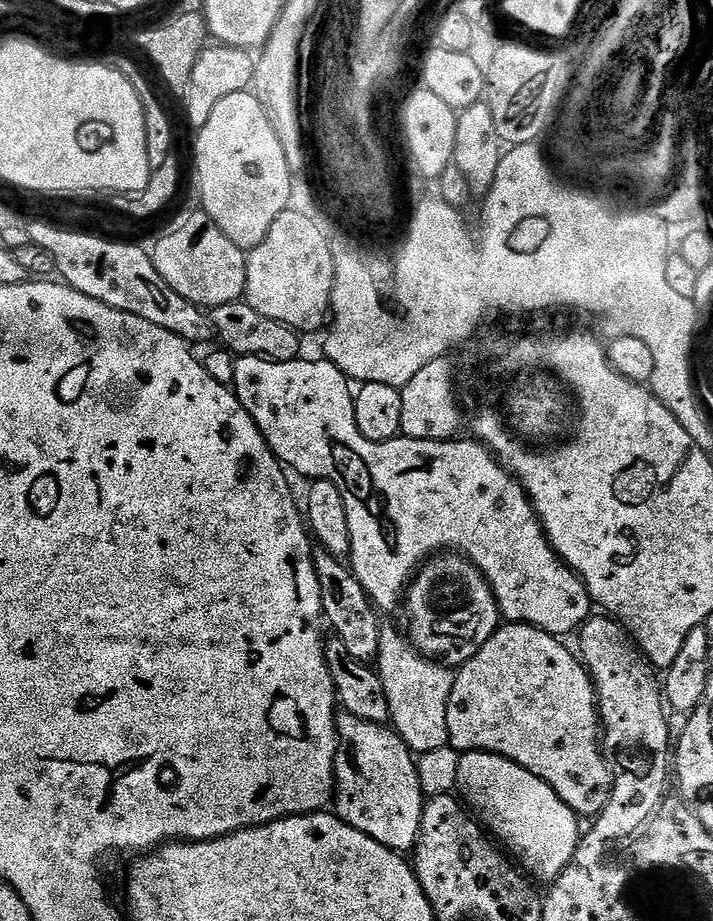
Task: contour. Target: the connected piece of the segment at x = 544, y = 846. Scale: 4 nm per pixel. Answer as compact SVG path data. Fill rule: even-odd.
M466 752L459 759L456 764L456 784L461 792L459 795L466 801L467 807L479 817L483 827L515 857L519 867L529 877L537 876L545 882L558 879L576 857L576 847L582 839L581 821L576 813L570 810L570 806L566 806L566 802L562 802L562 798L558 798L558 794L550 785L542 782L542 778L530 774L530 770L518 766L504 756L493 752Z

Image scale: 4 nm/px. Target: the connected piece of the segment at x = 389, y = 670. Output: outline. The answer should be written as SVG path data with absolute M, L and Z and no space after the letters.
M388 634L381 635L380 638L378 671L388 699L391 727L413 753L447 749L447 710L456 681L453 669L449 665L421 656L407 639L404 640Z

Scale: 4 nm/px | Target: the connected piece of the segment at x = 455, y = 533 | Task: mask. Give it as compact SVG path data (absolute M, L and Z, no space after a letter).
M263 355L239 357L234 366L234 378L232 379L234 391L237 398L240 399L240 405L254 418L254 422L260 428L264 440L281 464L287 466L293 473L296 471L301 472L304 476L308 476L307 479L309 481L329 480L334 482L334 486L338 486L338 490L346 502L346 518L348 519L348 529L350 530L350 538L348 539L350 545L350 567L353 574L358 578L358 582L362 582L362 586L368 591L368 597L372 599L372 603L376 605L381 613L387 614L387 612L392 612L399 604L401 607L402 597L405 595L406 589L411 585L414 573L429 557L439 553L441 550L459 550L488 579L488 585L492 587L492 593L496 596L496 601L500 607L500 615L505 621L514 624L531 624L533 628L540 628L557 638L568 638L572 631L573 635L573 633L583 627L585 621L594 612L594 601L591 594L588 593L588 587L584 585L584 580L580 577L580 574L575 572L552 548L552 543L550 543L548 535L544 532L544 525L541 524L539 516L536 515L536 510L532 507L532 501L528 499L528 493L525 492L515 475L509 472L493 456L491 448L472 438L469 438L468 441L460 440L461 438L450 440L397 438L387 440L381 444L370 442L370 438L366 438L362 434L362 430L358 430L358 422L354 418L356 402L353 389L348 389L348 384L350 385L349 377L345 376L340 368L334 366L331 360L327 358L319 358L320 360L304 359L270 360Z

